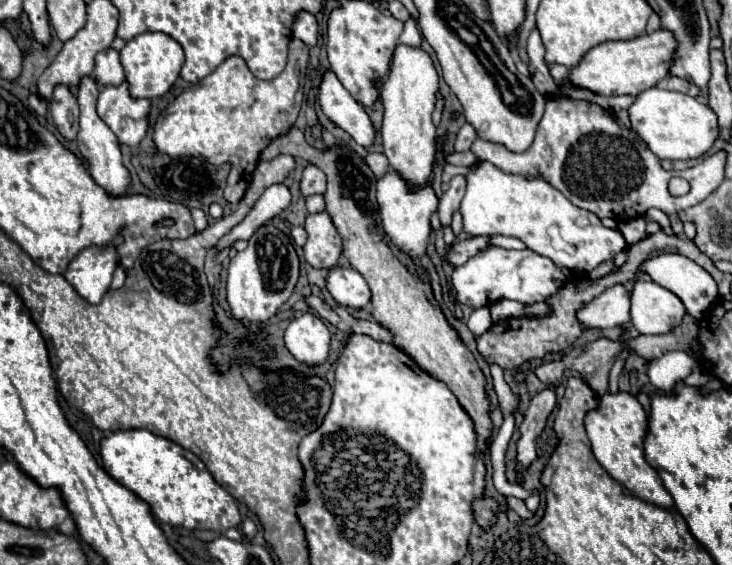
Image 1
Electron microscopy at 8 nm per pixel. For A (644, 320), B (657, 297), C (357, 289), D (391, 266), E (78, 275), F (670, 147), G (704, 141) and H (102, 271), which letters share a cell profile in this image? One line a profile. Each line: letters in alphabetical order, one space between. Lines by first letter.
A B
C
D
E H
F G

